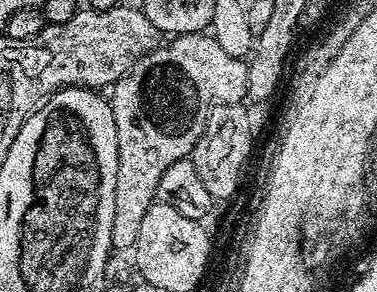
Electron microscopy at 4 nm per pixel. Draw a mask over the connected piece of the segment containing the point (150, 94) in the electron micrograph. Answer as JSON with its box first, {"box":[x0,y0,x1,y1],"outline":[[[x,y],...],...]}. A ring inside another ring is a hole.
{"box":[109,33,247,248],"outline":[[[210,33],[176,35],[141,57],[113,84],[109,102],[113,119],[117,121],[117,190],[113,192],[113,229],[111,246],[134,248],[137,232],[145,213],[157,200],[157,185],[169,165],[188,158],[207,128],[211,108],[216,105],[239,105],[247,99],[247,63],[242,58],[225,53]]]}

